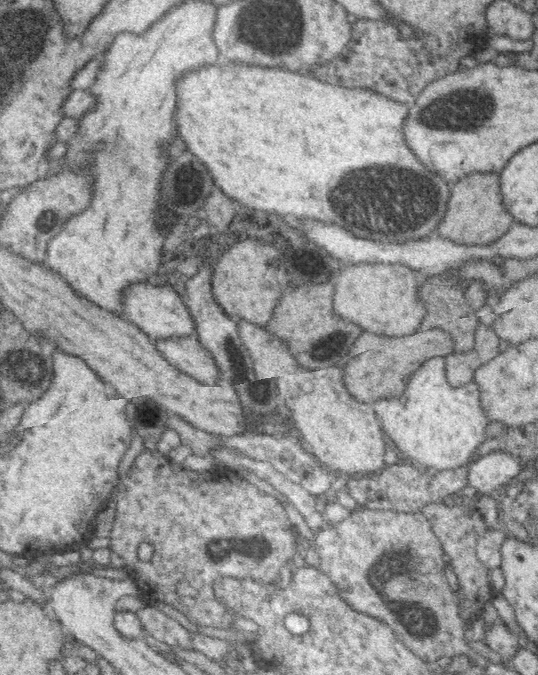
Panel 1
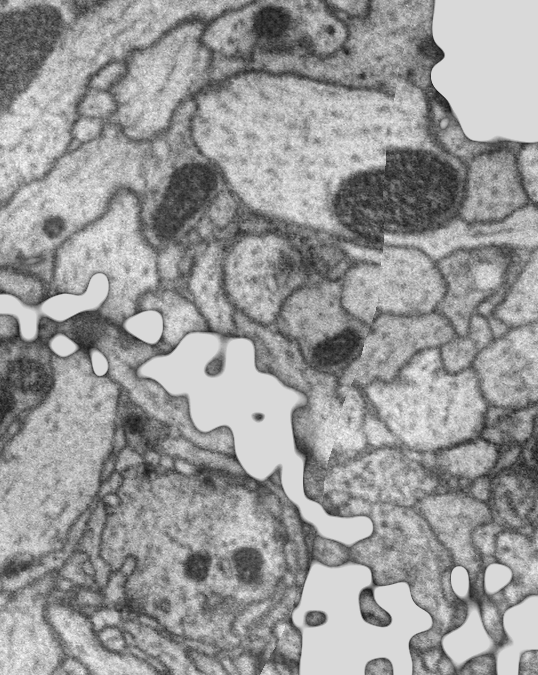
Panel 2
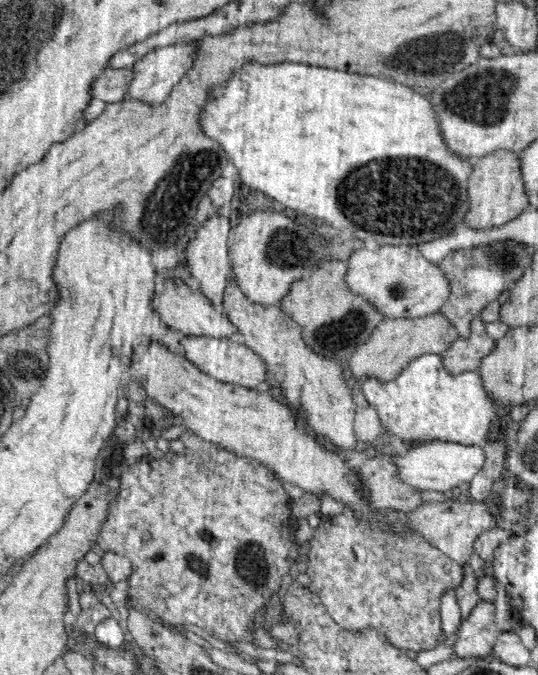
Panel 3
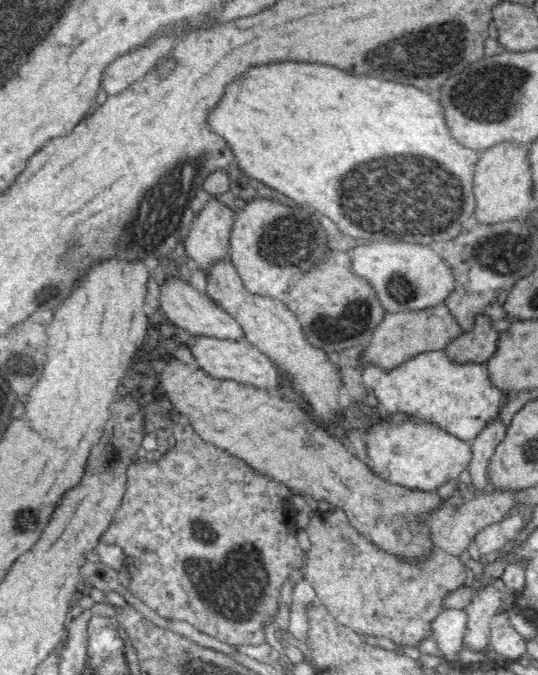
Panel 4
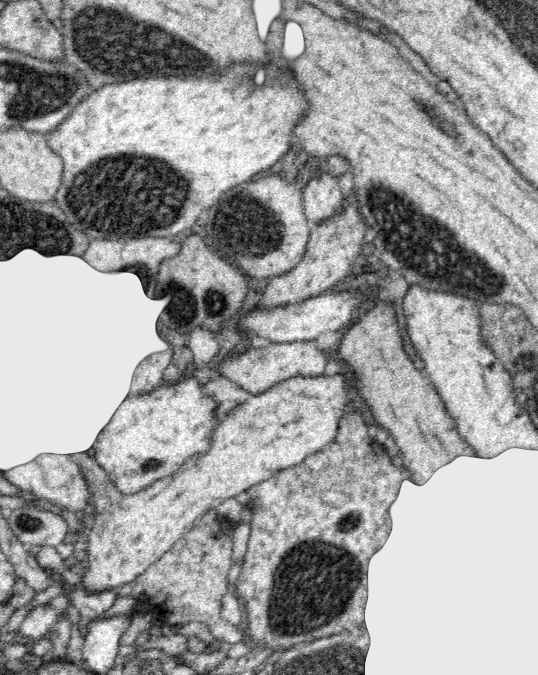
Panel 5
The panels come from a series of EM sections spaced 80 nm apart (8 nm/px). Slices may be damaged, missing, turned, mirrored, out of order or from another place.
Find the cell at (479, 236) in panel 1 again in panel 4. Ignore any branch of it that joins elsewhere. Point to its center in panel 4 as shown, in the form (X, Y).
(503, 186)

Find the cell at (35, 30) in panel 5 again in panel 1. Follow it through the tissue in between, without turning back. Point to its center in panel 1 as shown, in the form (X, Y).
(503, 16)

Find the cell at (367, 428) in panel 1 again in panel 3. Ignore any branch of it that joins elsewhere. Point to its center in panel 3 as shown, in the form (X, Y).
(314, 386)

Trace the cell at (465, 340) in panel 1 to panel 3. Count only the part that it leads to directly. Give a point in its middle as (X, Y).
(477, 277)

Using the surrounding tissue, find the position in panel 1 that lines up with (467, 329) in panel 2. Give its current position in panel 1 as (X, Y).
(474, 336)

